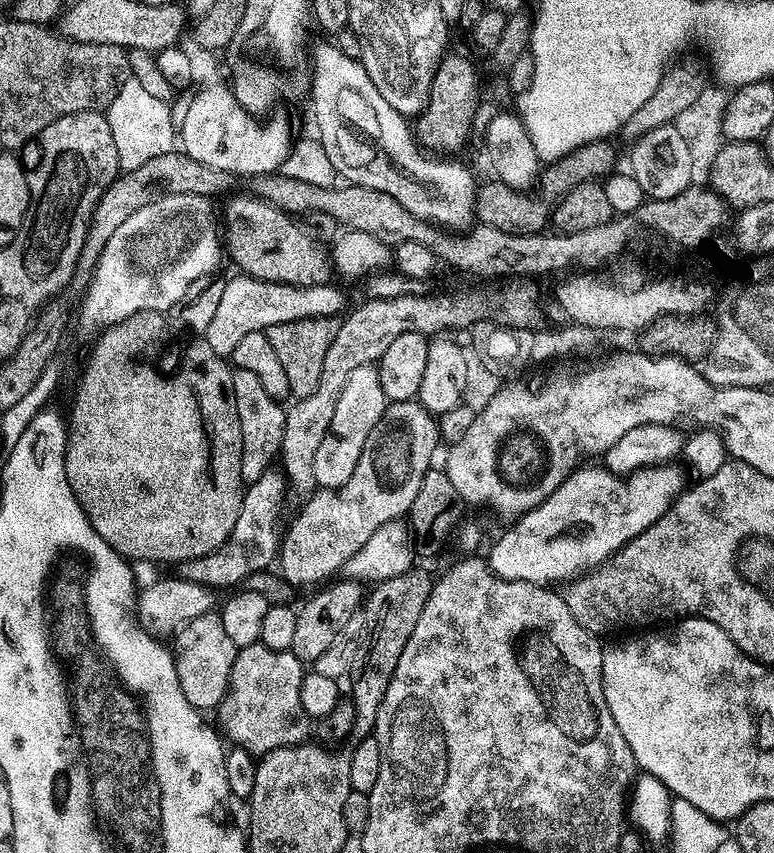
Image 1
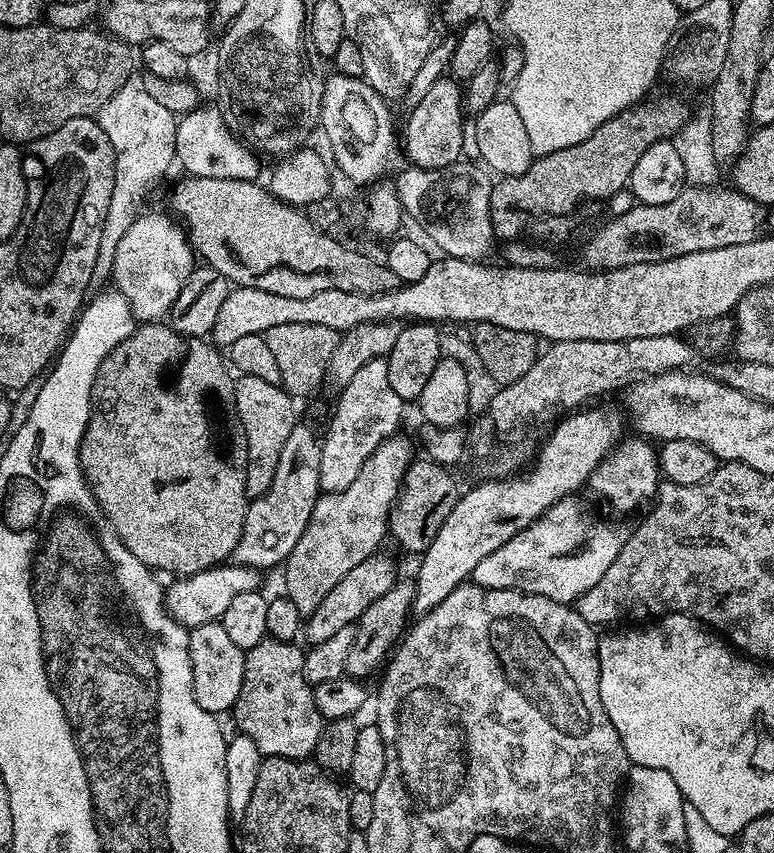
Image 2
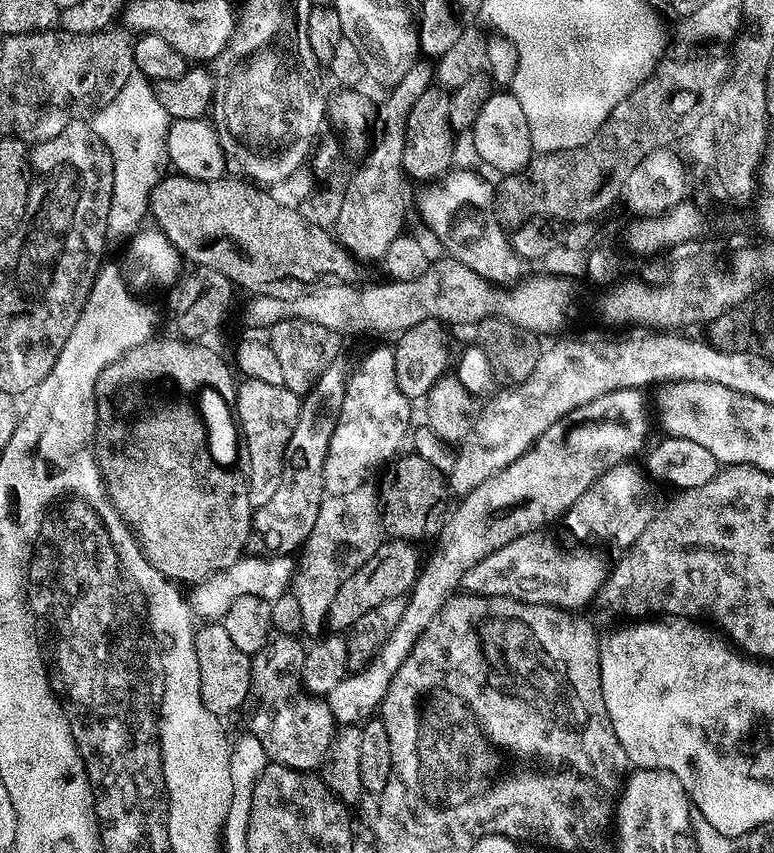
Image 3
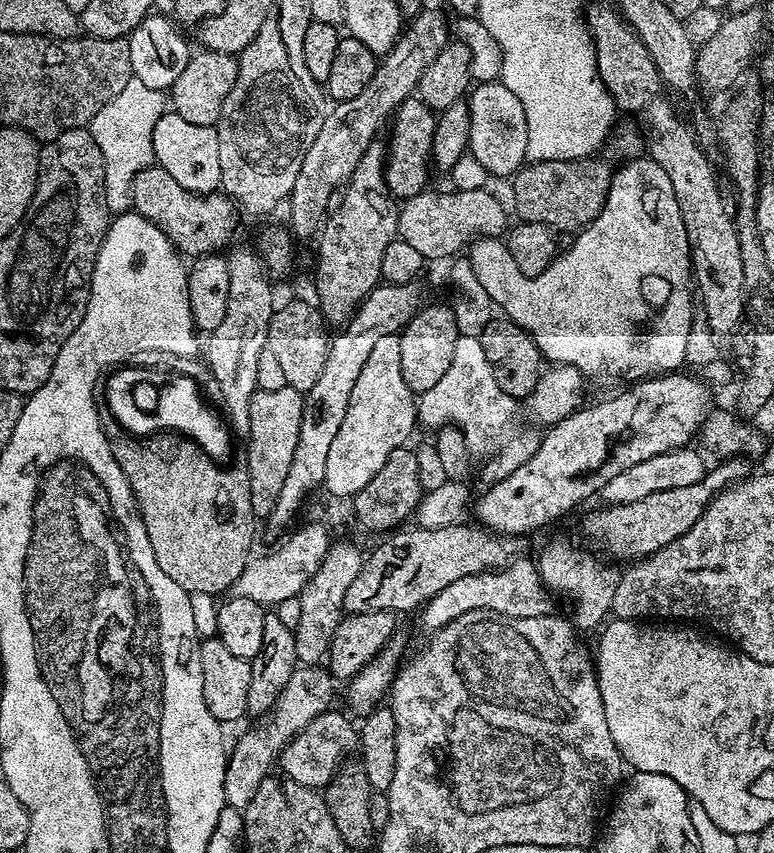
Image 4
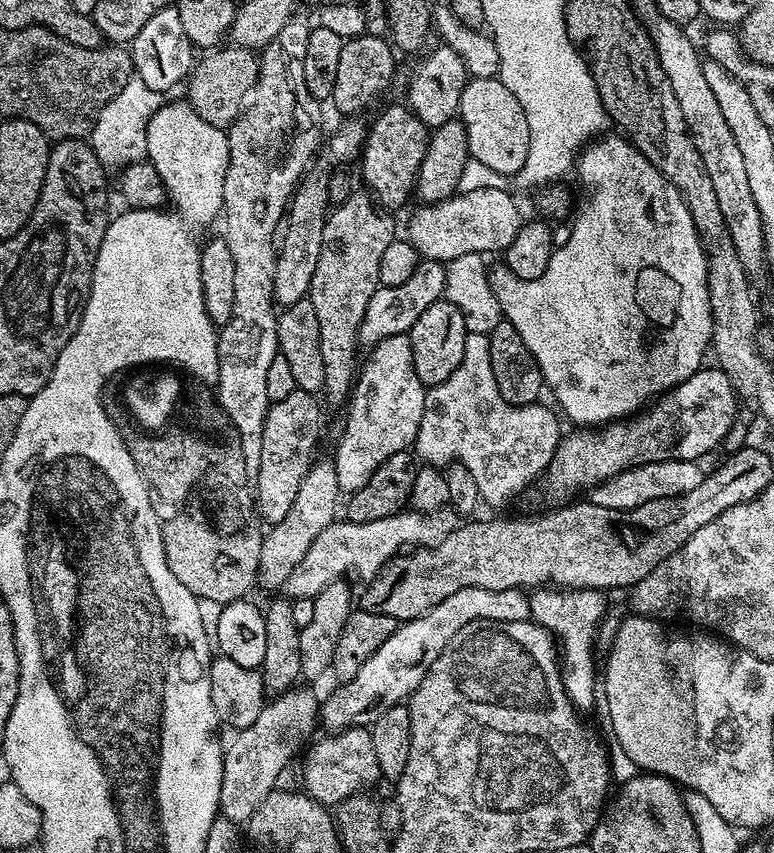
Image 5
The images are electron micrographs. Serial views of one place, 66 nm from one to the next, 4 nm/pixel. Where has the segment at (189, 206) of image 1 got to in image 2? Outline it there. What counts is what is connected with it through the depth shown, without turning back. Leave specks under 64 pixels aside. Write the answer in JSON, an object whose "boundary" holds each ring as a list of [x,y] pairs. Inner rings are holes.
{"boundary":[[[160,212],[149,216],[140,214],[118,242],[111,279],[116,280],[115,291],[124,295],[137,321],[156,322],[167,317],[186,278],[192,273],[194,249],[185,229],[179,226]]]}

